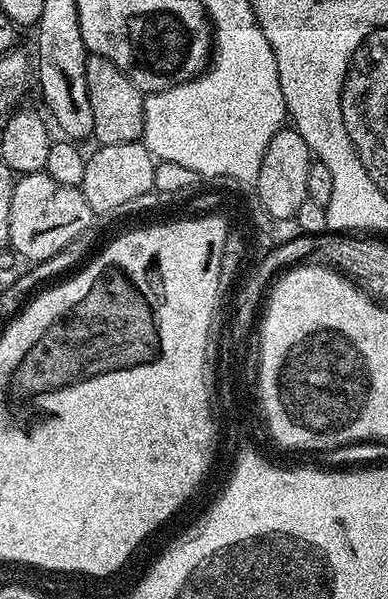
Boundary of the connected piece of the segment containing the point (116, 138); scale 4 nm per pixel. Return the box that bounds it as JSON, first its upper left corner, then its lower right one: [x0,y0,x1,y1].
[85,53,145,146]

